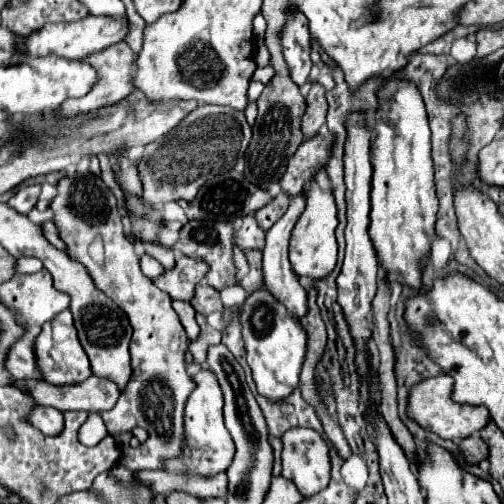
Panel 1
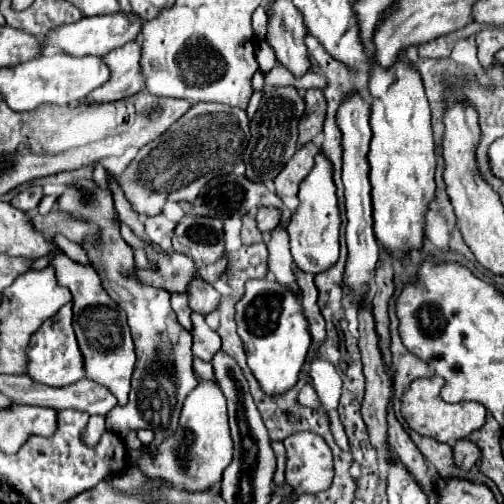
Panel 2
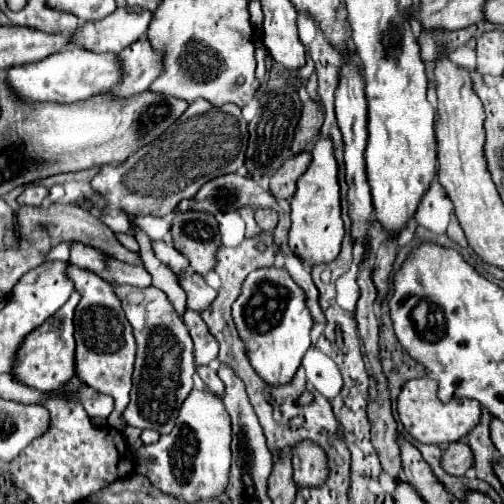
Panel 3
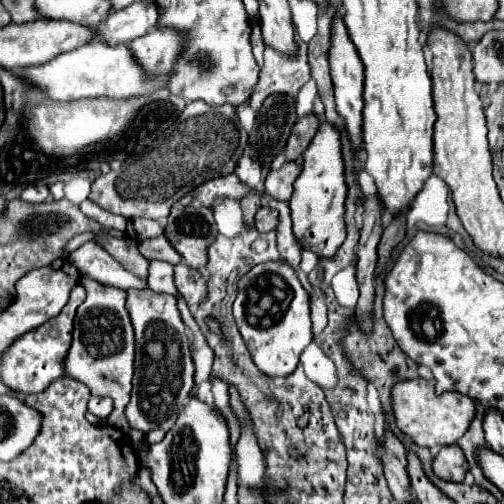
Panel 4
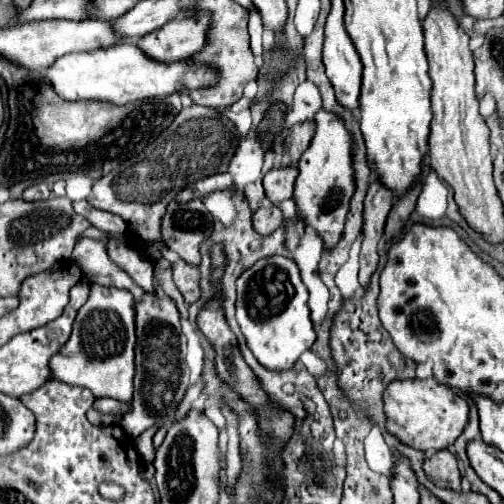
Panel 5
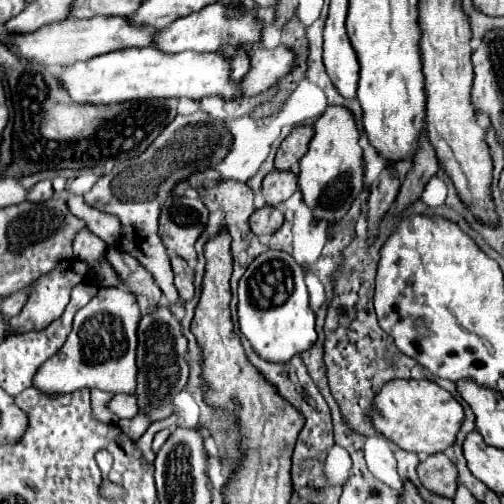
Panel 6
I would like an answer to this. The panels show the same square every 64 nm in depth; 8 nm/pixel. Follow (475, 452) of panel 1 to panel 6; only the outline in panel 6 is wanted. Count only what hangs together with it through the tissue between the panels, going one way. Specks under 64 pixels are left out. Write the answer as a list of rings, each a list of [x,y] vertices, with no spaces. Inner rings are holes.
[[[432,454],[422,460],[418,466],[418,478],[426,490],[444,498],[452,498],[458,486],[456,466],[444,454]]]

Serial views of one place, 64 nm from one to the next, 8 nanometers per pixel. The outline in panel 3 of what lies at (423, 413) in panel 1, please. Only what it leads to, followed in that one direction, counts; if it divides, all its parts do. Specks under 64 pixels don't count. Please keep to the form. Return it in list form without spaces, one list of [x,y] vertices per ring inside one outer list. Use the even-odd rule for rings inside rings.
[[[416,378],[400,388],[398,396],[398,418],[404,424],[406,432],[422,444],[446,444],[458,442],[464,438],[480,420],[480,404],[476,400],[460,400],[452,398],[442,402],[438,396],[438,384],[434,378]]]

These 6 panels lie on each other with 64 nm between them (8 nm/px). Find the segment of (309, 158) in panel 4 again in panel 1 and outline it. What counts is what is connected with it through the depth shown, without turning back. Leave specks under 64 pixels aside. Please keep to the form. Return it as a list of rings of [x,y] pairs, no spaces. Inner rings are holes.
[[[316,180],[308,184],[304,196],[306,196],[306,208],[300,214],[290,236],[290,262],[298,276],[310,276],[312,280],[320,280],[328,276],[336,266],[336,254],[338,254],[338,244],[334,236],[338,226],[336,202],[334,194],[330,190],[322,190]]]

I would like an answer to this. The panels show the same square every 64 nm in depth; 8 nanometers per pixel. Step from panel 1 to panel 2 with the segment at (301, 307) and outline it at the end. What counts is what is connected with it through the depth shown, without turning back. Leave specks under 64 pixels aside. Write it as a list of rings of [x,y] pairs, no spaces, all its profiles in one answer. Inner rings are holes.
[[[278,226],[272,232],[272,238],[268,242],[268,252],[270,252],[268,268],[270,268],[270,274],[280,284],[286,284],[294,292],[300,292],[296,282],[294,282],[294,274],[292,274],[292,254],[290,254],[290,248],[288,248],[288,232],[284,232],[284,230],[286,228]]]

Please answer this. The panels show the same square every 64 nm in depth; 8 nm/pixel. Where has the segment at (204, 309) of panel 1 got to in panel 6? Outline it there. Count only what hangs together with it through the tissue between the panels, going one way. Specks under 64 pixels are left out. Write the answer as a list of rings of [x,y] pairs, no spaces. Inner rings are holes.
[[[174,256],[170,260],[172,272],[174,272],[174,284],[182,300],[190,300],[194,296],[194,270],[188,266],[186,260],[180,256]]]

